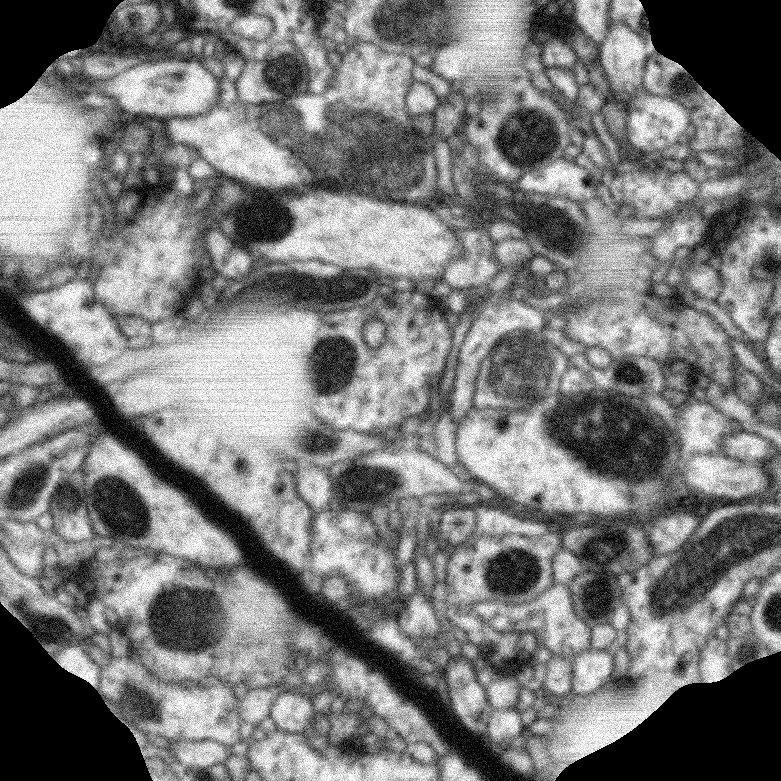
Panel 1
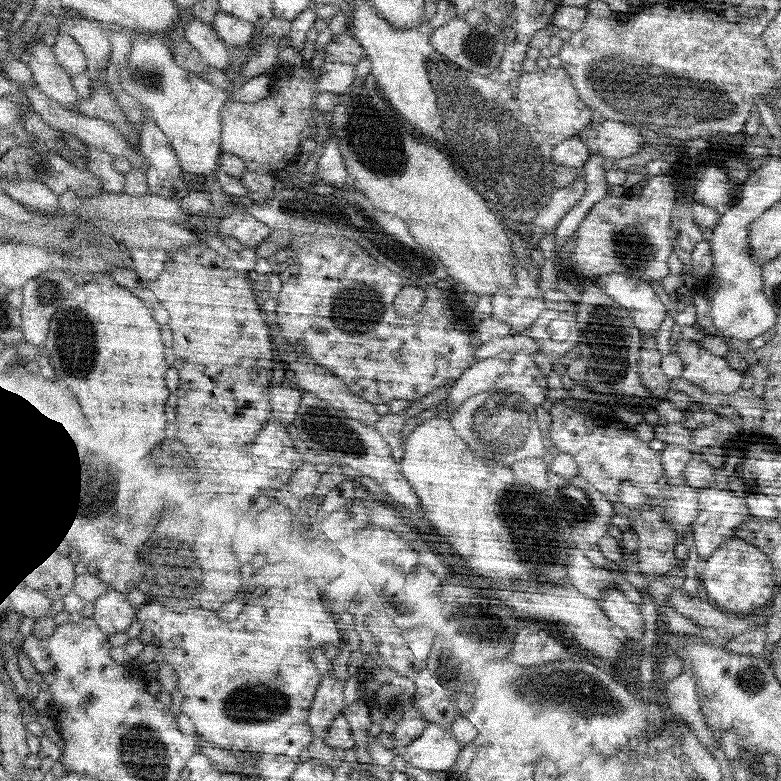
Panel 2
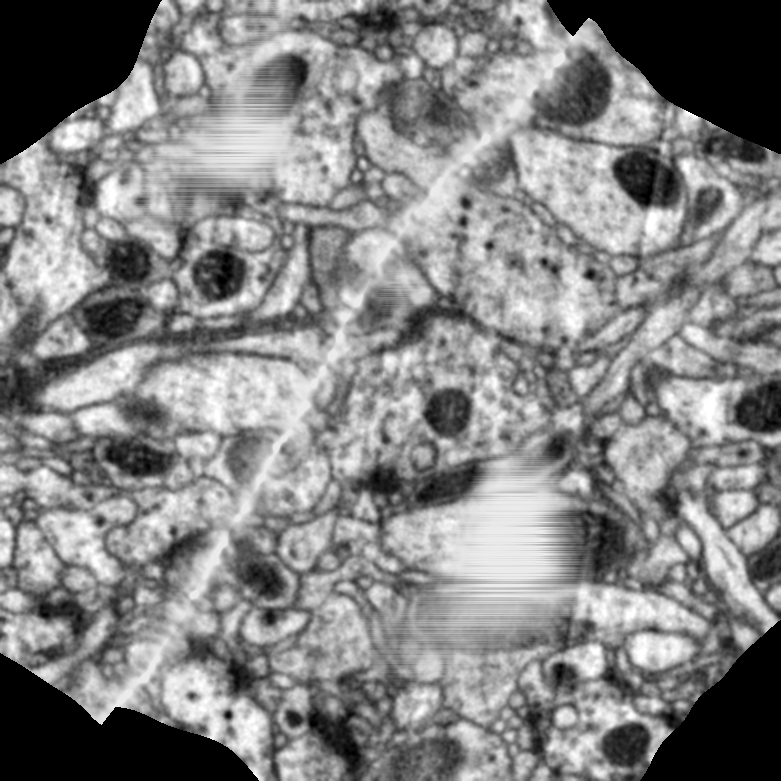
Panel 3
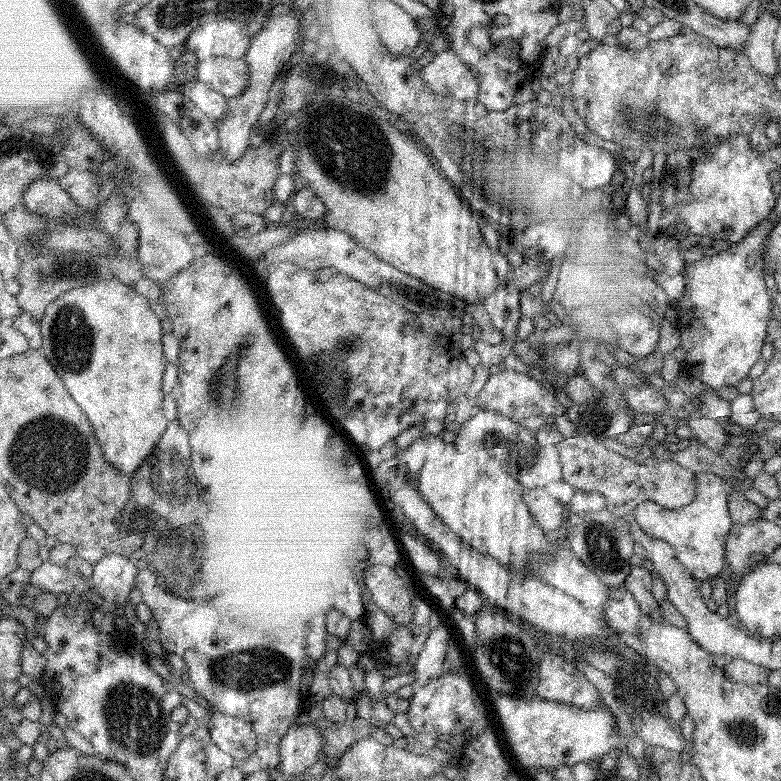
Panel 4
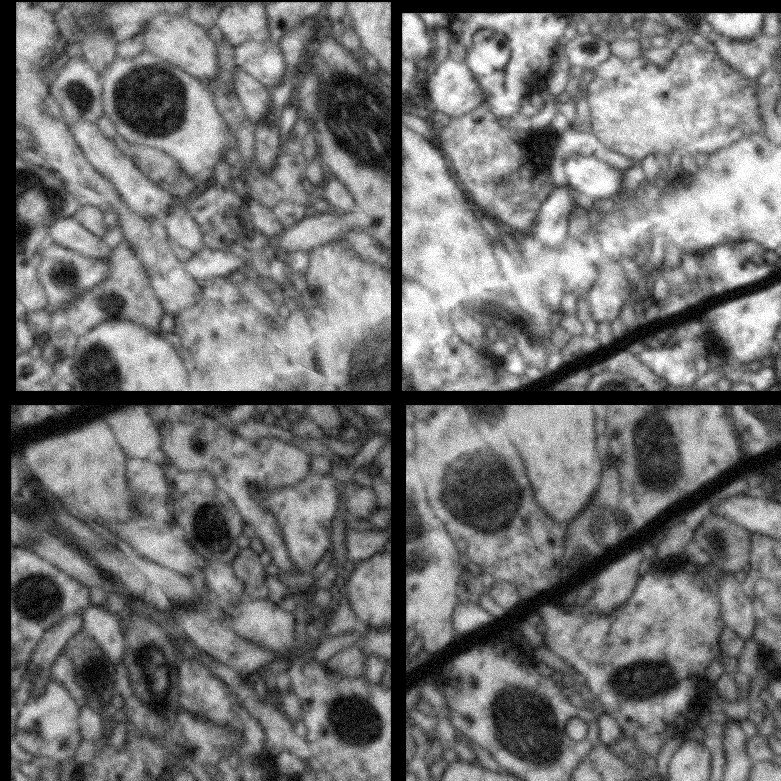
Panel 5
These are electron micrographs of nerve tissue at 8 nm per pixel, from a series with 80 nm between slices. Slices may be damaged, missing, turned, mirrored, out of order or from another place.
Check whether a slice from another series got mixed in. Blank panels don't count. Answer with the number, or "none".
none

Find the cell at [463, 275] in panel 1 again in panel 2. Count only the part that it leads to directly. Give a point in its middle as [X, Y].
[517, 309]

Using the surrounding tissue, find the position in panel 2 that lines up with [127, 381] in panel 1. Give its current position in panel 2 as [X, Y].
[194, 197]

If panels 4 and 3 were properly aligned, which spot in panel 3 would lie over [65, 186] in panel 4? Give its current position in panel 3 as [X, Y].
[764, 266]

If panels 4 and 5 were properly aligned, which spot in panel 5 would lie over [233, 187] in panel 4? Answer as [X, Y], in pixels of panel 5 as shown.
[271, 174]

